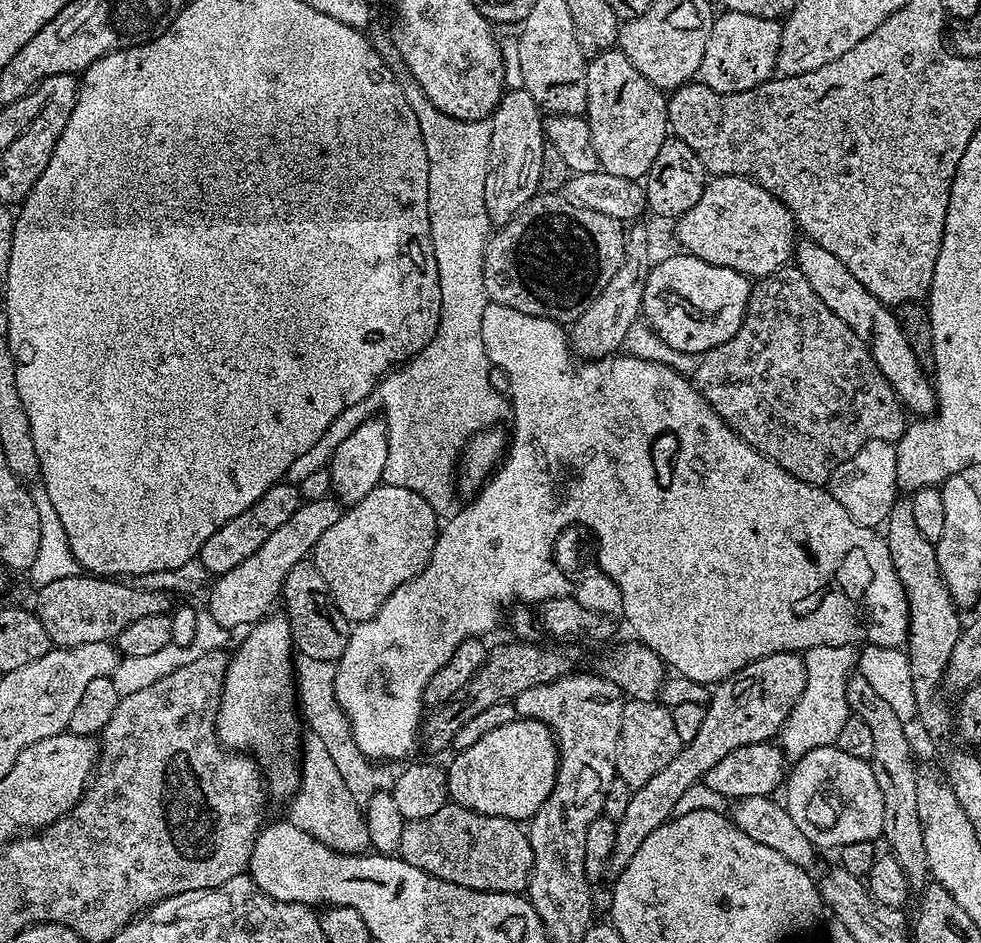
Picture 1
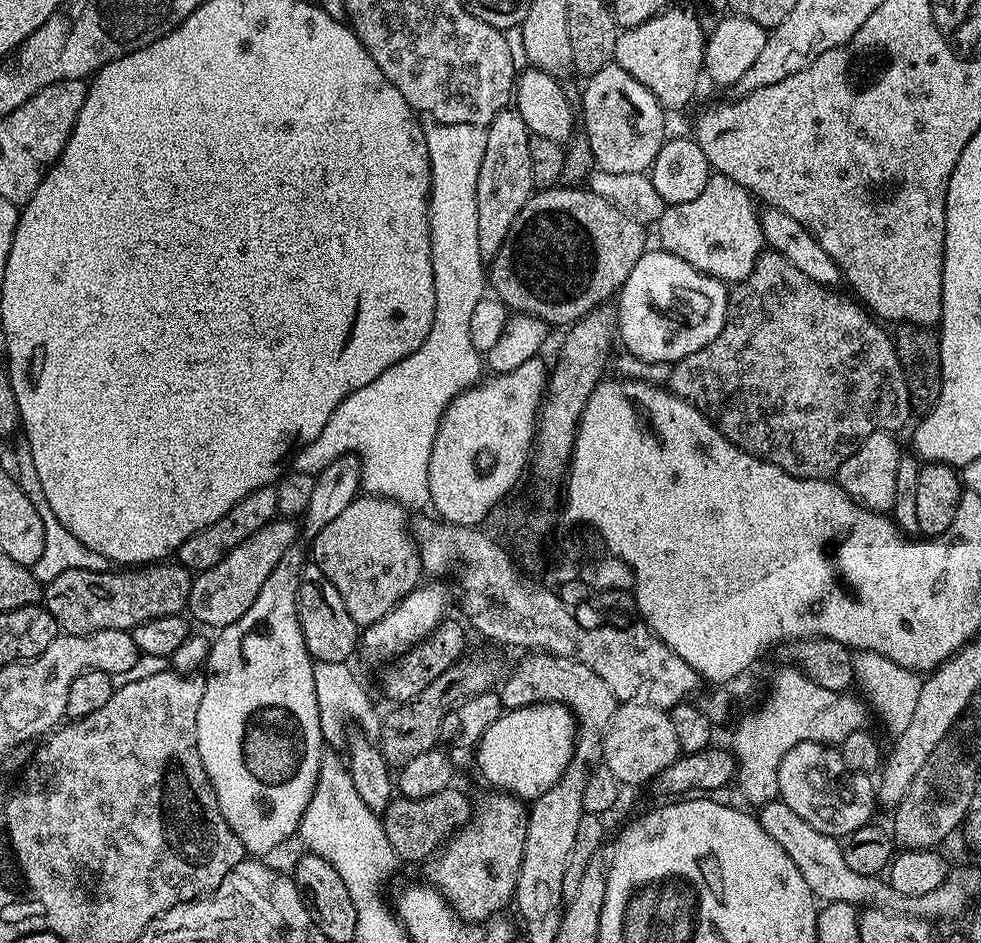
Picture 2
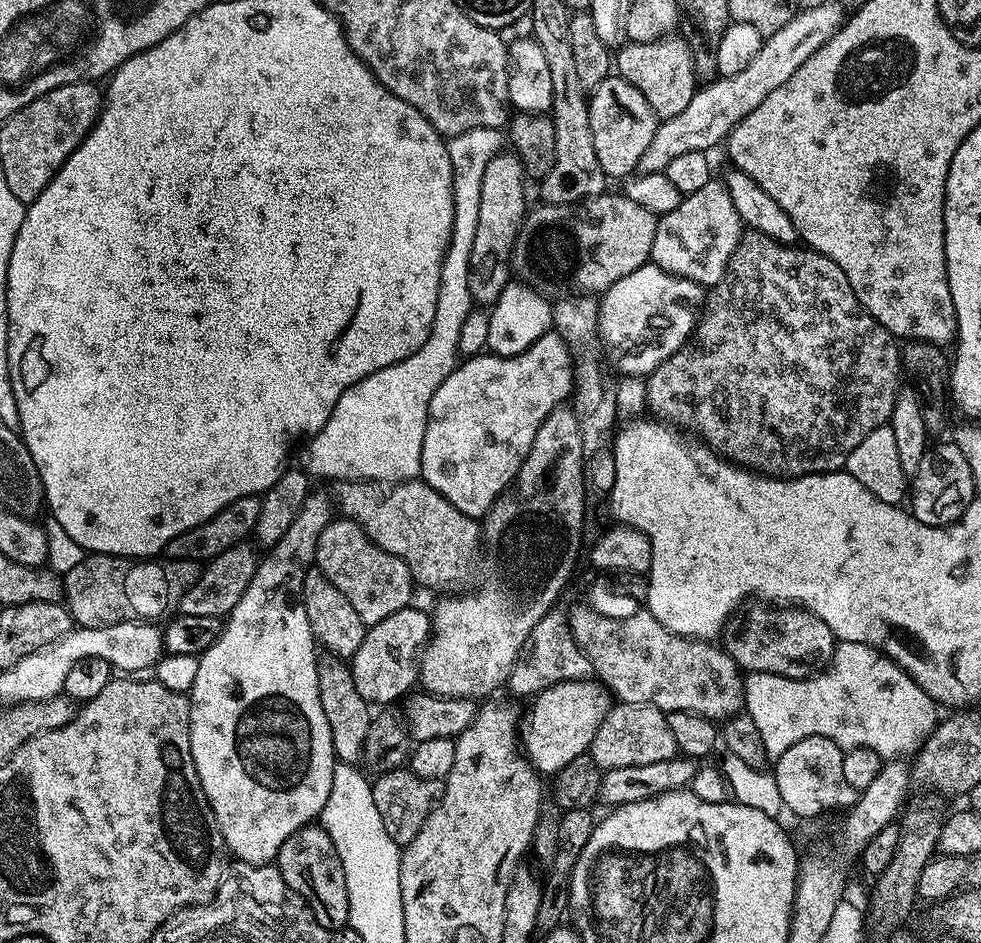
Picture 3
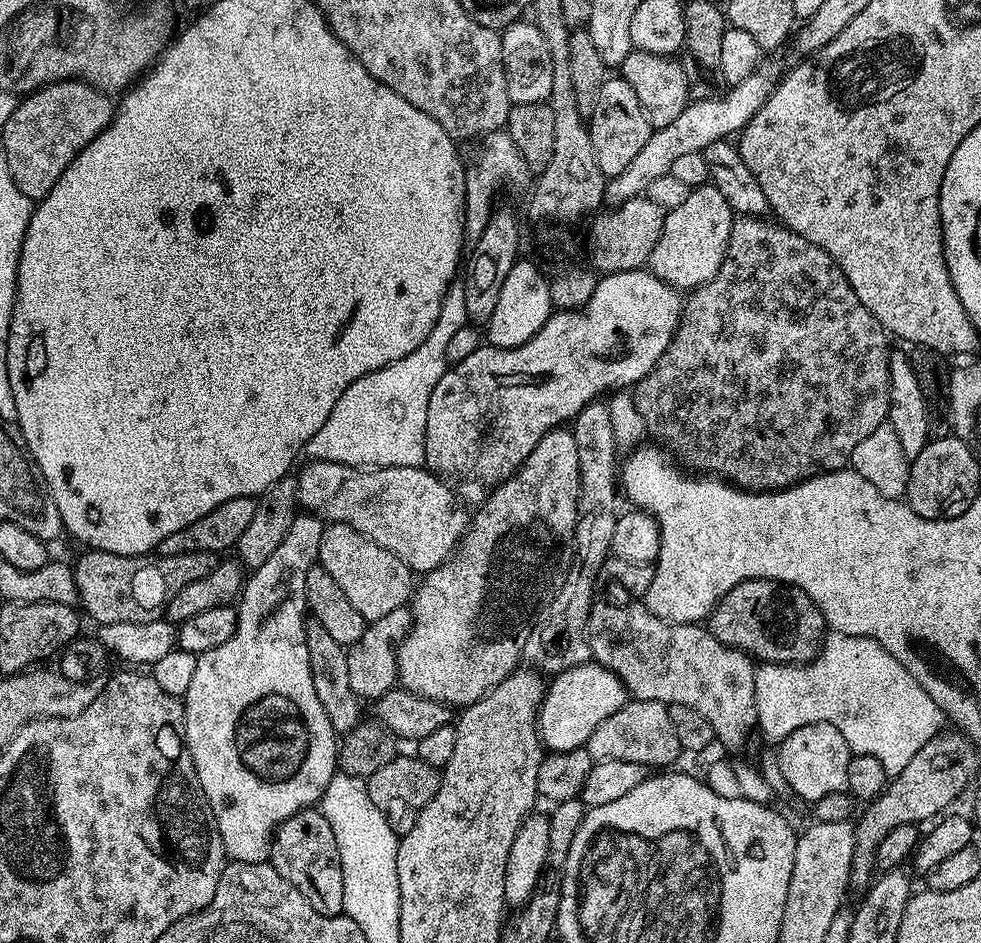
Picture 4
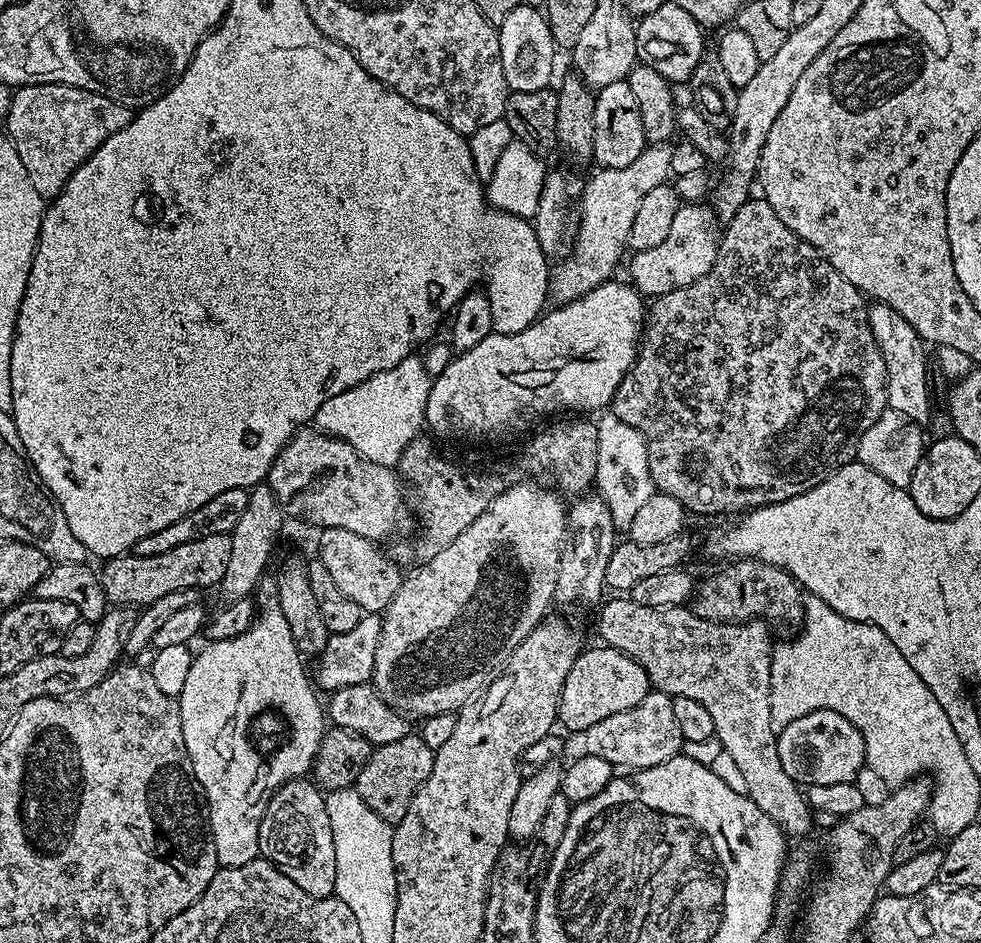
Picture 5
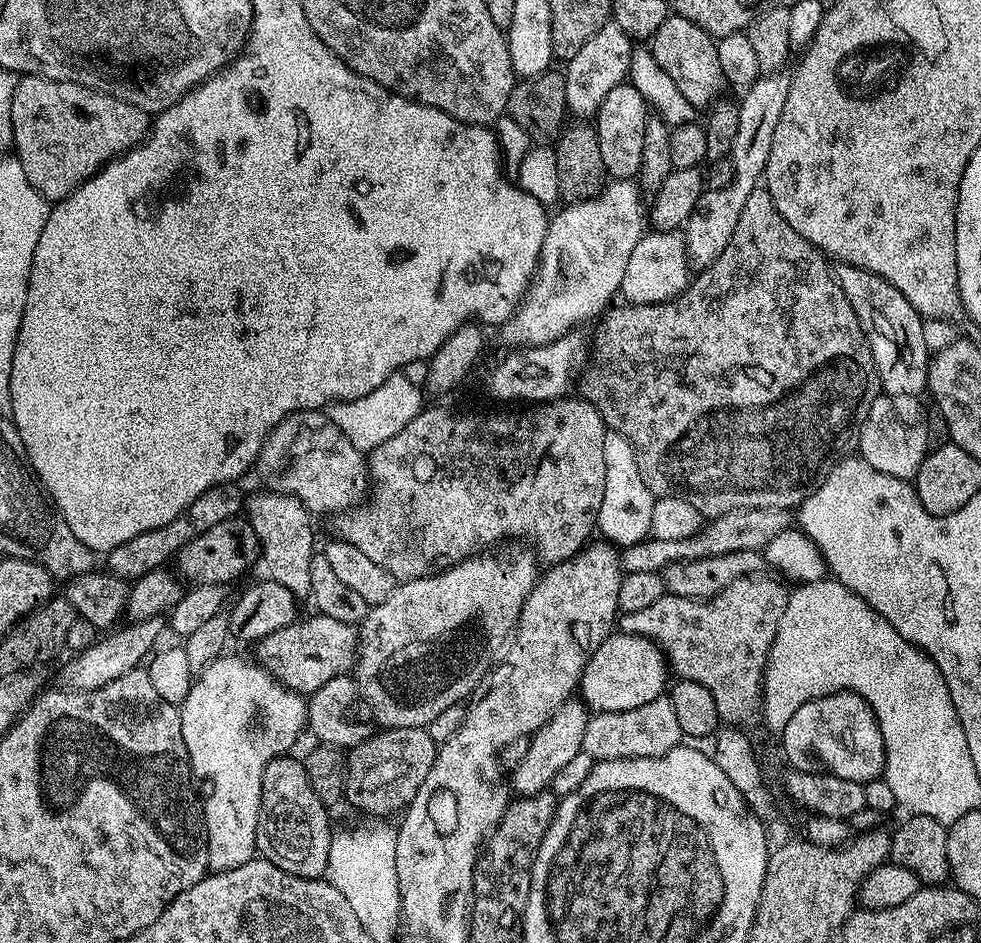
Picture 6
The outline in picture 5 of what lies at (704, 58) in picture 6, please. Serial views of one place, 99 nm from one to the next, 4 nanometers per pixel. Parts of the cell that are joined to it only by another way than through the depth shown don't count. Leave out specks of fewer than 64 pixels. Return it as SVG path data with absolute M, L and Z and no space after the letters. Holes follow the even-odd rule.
M670 2L658 10L654 10L654 14L641 17L635 25L635 30L636 58L639 63L658 70L658 74L662 74L662 78L666 78L668 83L673 86L687 85L691 81L698 62L706 55L706 48L704 48L704 35L706 35L706 32L693 16L686 14L686 10L682 10L682 6Z

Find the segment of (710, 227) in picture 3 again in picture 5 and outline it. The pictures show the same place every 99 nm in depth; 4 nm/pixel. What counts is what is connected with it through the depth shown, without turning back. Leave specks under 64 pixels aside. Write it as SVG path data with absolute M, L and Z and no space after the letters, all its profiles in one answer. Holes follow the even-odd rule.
M700 202L681 203L668 237L651 250L631 253L627 264L632 287L645 298L655 298L670 294L670 290L682 290L682 286L690 286L690 282L698 282L698 278L714 266L718 255L718 232L712 229L712 224L714 213L711 207Z

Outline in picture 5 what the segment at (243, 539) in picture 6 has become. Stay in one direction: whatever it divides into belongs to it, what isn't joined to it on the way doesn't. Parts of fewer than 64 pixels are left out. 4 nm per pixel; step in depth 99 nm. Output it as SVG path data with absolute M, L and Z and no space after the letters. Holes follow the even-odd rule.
M206 534L206 538L174 546L174 550L166 550L166 554L114 556L105 563L108 565L104 569L102 567L99 569L98 579L109 605L147 606L162 598L162 594L170 594L174 590L215 589L226 574L226 568L230 563L231 546L232 537L229 534Z

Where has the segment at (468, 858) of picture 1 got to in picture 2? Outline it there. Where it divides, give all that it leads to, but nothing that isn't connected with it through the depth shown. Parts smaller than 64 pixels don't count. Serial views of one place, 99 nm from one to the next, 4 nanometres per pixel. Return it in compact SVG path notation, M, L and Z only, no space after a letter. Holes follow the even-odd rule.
M455 791L439 792L430 798L421 800L406 800L403 798L393 799L392 805L382 813L384 829L390 838L390 846L394 846L397 857L404 860L427 861L447 841L450 832L457 825L463 826L470 819L470 808L467 808L458 797ZM457 820L457 821L456 821ZM421 824L424 828L416 828ZM431 824L445 824L448 829L432 828Z

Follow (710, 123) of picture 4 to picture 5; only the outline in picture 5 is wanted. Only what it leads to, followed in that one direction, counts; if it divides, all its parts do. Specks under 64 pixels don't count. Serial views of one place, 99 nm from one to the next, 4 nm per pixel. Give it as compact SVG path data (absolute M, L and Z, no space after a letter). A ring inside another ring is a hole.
M648 144L630 166L618 166L617 168L600 168L592 177L587 177L584 185L584 195L580 197L578 205L580 209L580 230L576 243L571 252L555 265L550 276L550 296L557 305L569 304L572 300L582 298L590 290L598 285L605 284L613 279L616 267L621 264L626 256L630 228L634 226L634 218L638 215L638 208L642 206L642 198L654 190L654 186L662 186L672 176L670 158L672 148L668 144Z

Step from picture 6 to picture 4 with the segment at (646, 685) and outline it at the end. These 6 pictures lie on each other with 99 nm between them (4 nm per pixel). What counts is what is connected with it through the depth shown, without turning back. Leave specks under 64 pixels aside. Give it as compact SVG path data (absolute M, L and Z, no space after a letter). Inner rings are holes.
M595 662L579 664L565 672L557 672L551 677L544 693L544 700L538 709L538 724L542 729L542 740L548 744L553 753L564 753L573 751L575 748L582 748L587 745L592 731L602 723L610 714L622 710L622 706L628 703L630 693L624 686L624 681L613 678L613 672L608 668Z

